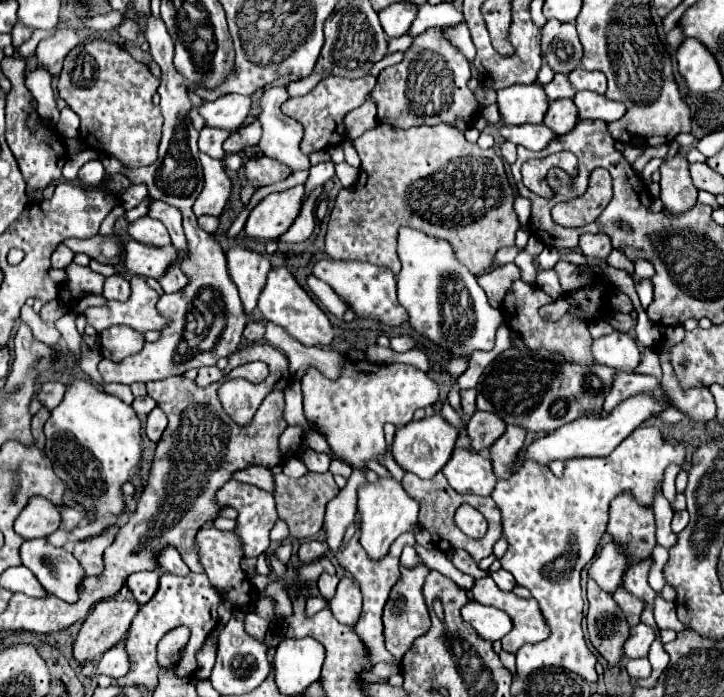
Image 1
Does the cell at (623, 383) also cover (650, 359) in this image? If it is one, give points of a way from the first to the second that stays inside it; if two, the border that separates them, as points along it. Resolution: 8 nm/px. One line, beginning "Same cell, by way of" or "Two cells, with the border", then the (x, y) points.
Two cells, with the border (633, 371), (633, 373), (636, 374), (655, 376), (660, 381)

